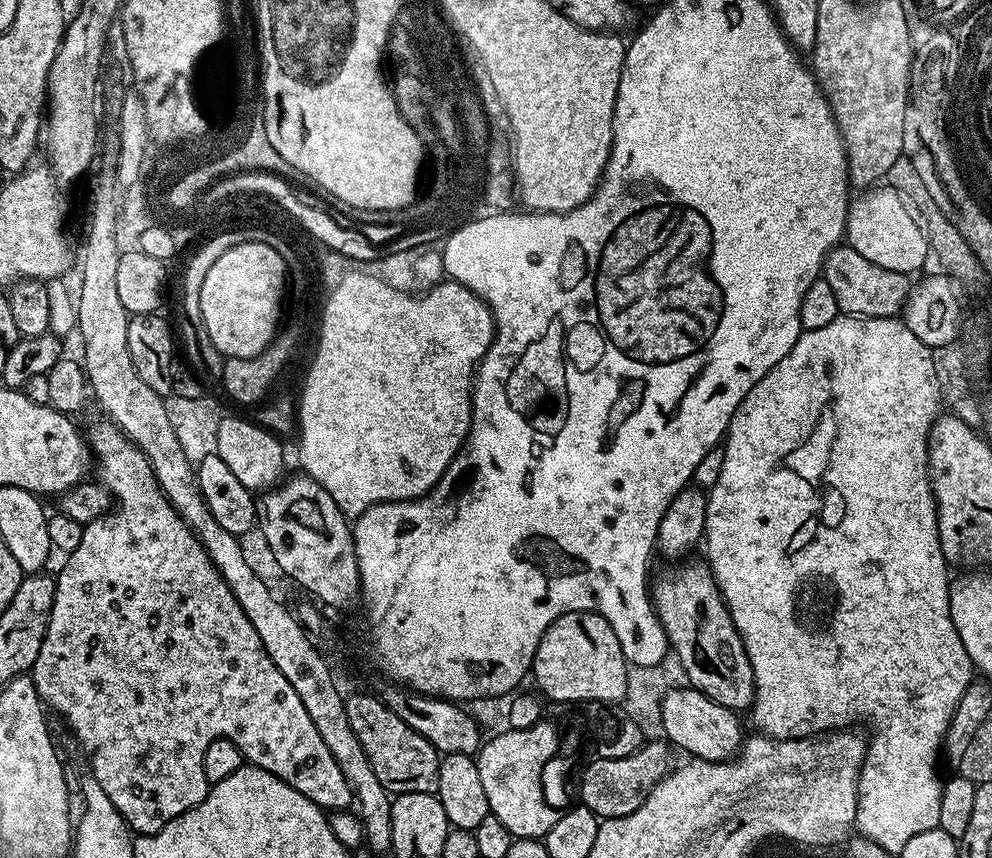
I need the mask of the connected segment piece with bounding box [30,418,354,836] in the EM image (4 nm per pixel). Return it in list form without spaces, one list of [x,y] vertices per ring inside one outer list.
[[[103,418],[86,432],[86,439],[91,455],[94,457],[94,472],[97,472],[99,483],[111,493],[114,507],[110,514],[100,516],[94,522],[84,525],[82,542],[78,542],[78,550],[67,553],[60,573],[55,573],[56,589],[54,602],[48,619],[48,629],[42,642],[42,650],[38,650],[38,658],[31,670],[31,678],[40,695],[41,701],[49,709],[53,708],[58,715],[64,716],[66,723],[72,727],[76,740],[82,751],[88,755],[87,766],[91,774],[98,780],[100,786],[110,798],[117,810],[126,819],[133,833],[149,836],[162,830],[164,824],[169,824],[176,816],[186,810],[198,806],[208,796],[210,787],[204,769],[206,746],[215,740],[229,740],[240,747],[245,761],[251,767],[261,768],[294,786],[298,794],[306,794],[310,802],[314,802],[325,810],[344,810],[353,803],[352,787],[348,784],[346,774],[338,766],[334,754],[330,752],[322,734],[318,734],[310,714],[306,714],[306,706],[302,706],[302,698],[294,694],[294,686],[282,678],[282,670],[270,662],[270,654],[266,654],[266,646],[262,646],[262,638],[258,638],[258,630],[250,626],[250,618],[238,606],[230,586],[222,578],[222,574],[208,557],[208,551],[202,542],[192,532],[192,528],[176,513],[174,506],[164,497],[154,470],[146,458],[146,454],[136,444],[132,443],[111,419]]]

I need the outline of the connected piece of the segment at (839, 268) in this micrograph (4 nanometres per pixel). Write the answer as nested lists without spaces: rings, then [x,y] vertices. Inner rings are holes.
[[[837,246],[828,251],[822,278],[830,282],[830,290],[834,290],[834,298],[838,298],[841,313],[850,316],[895,317],[903,309],[910,291],[909,277],[905,273],[874,266],[870,258],[862,258],[858,250],[847,246]]]

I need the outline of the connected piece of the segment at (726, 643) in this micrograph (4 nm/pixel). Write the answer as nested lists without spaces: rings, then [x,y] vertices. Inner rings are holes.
[[[676,562],[673,568],[668,568],[660,577],[653,579],[650,584],[650,595],[652,598],[652,606],[656,610],[656,617],[662,622],[662,626],[668,635],[668,642],[673,653],[676,653],[681,659],[682,666],[685,667],[685,672],[688,675],[688,684],[691,687],[697,688],[702,694],[706,694],[714,702],[718,702],[722,706],[733,710],[751,709],[752,700],[756,697],[756,683],[754,682],[754,670],[750,666],[750,658],[744,649],[742,638],[738,634],[738,630],[732,621],[732,615],[728,613],[728,607],[724,604],[724,599],[720,597],[720,587],[716,585],[716,580],[712,577],[712,569],[708,567],[707,563],[700,562],[700,564],[684,564],[688,562]]]

